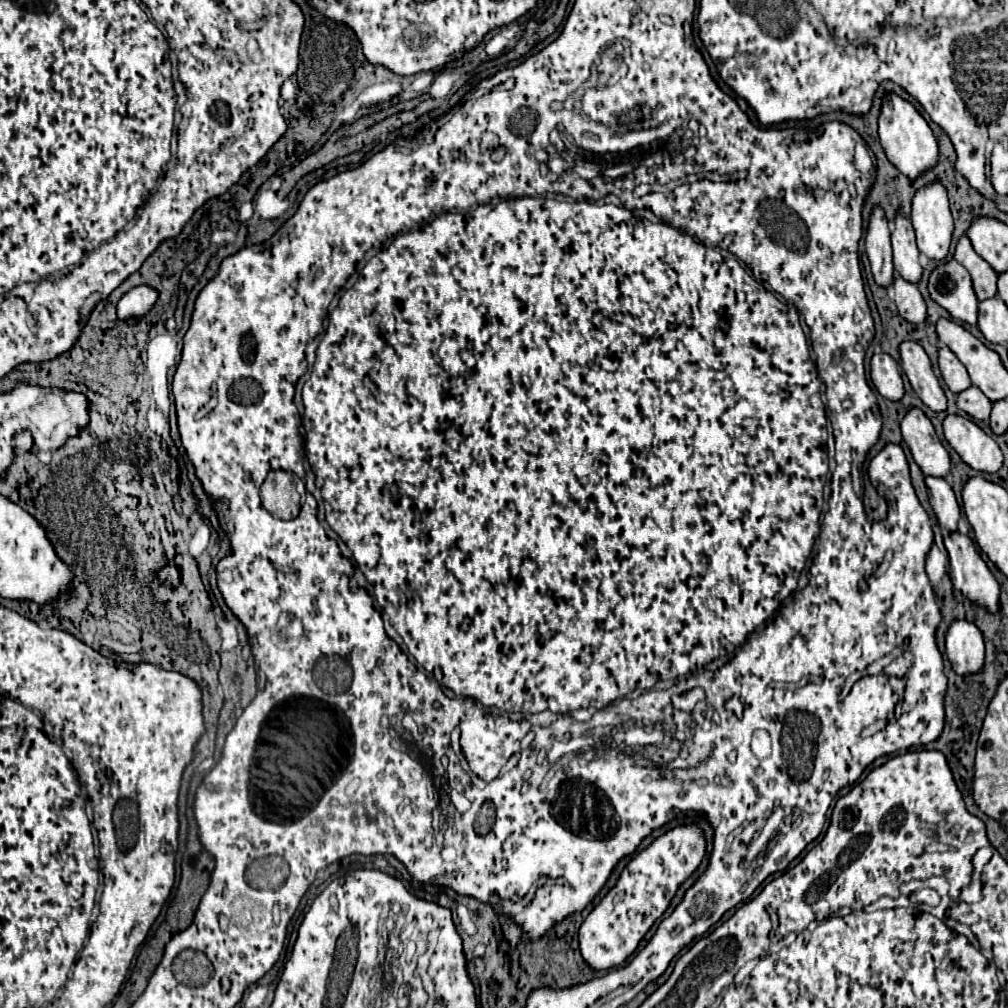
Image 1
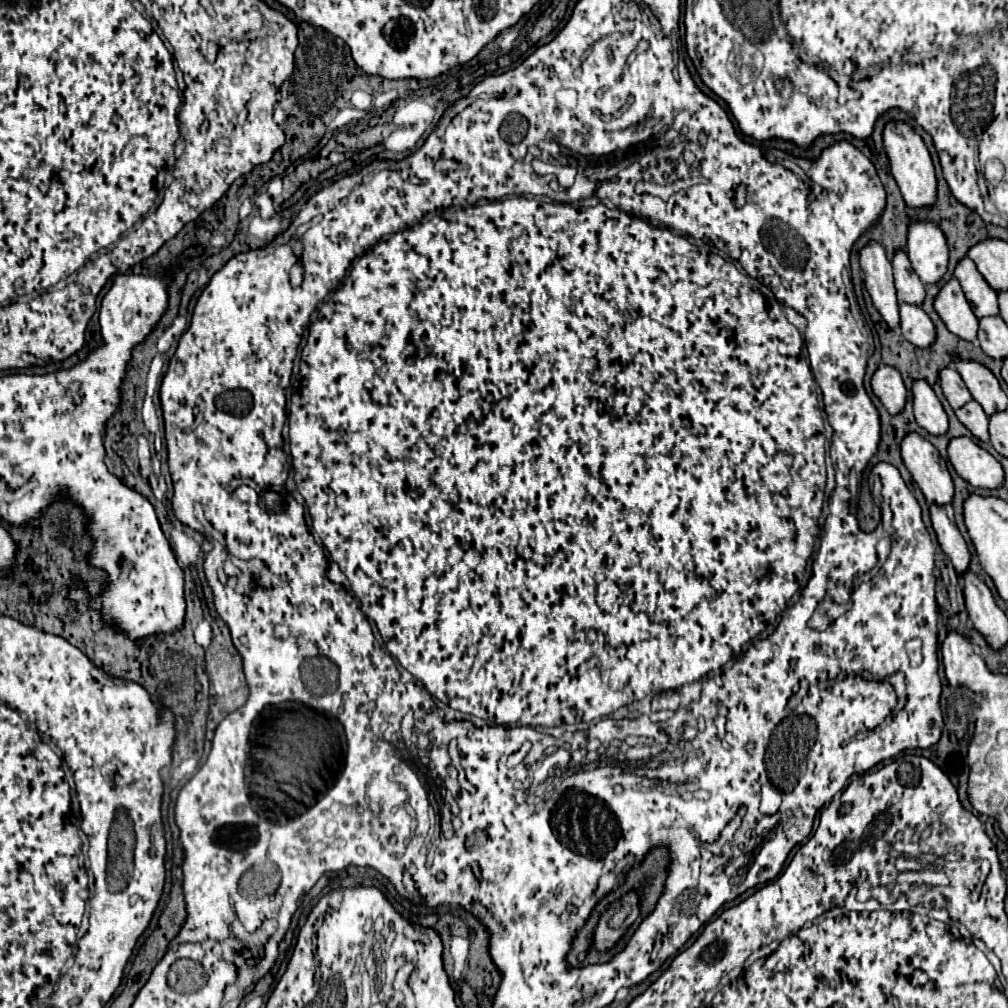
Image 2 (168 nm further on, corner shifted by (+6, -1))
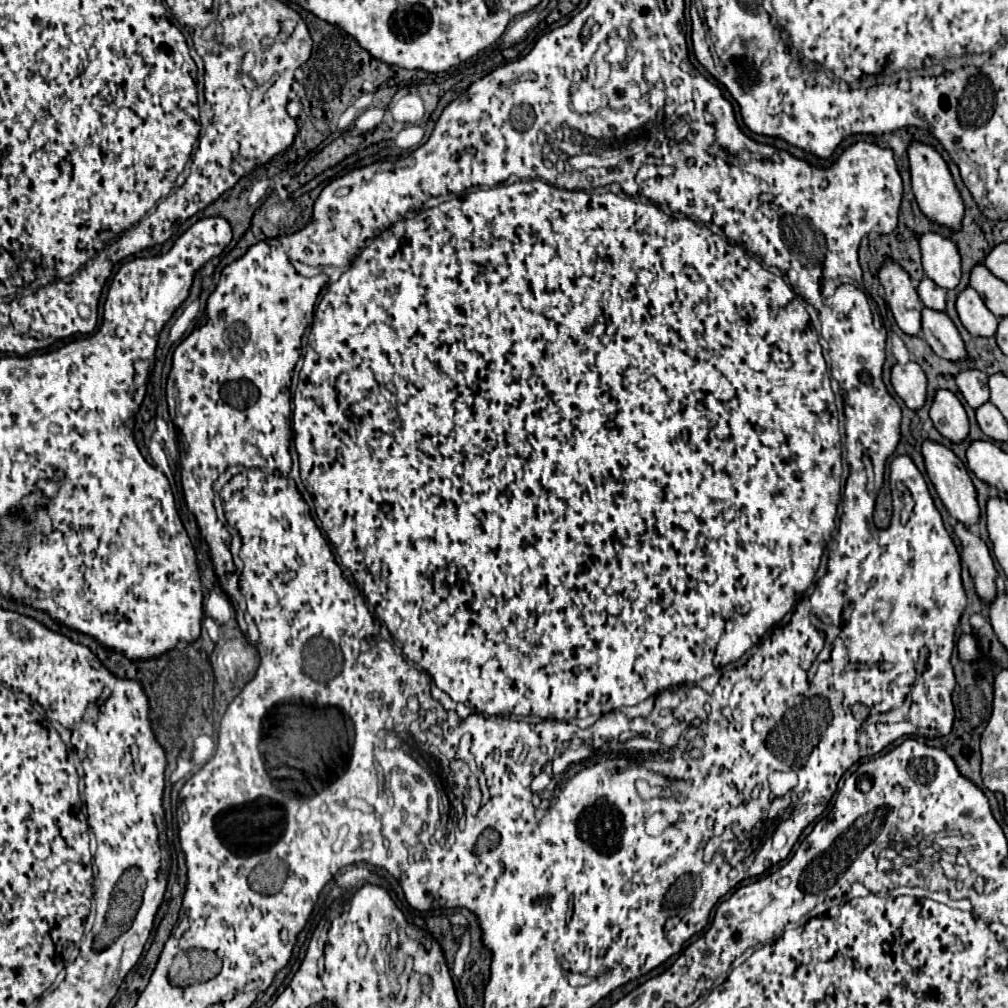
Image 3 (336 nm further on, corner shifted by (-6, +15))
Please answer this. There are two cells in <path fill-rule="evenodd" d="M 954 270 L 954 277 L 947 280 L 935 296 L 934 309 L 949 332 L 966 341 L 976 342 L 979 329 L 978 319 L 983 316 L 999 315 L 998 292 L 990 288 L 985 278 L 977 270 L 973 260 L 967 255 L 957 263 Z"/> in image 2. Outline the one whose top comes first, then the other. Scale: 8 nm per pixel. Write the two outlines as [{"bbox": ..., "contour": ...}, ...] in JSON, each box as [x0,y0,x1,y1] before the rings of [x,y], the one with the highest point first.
[{"bbox":[953,255,999,319],"contour":[[[965,255],[954,270],[953,275],[961,283],[962,292],[974,311],[974,316],[980,319],[983,316],[999,315],[998,292],[990,288],[973,260]]]},{"bbox":[934,278,979,342],"contour":[[[957,278],[947,280],[934,301],[934,309],[949,332],[966,341],[976,342],[979,321],[977,316],[974,316],[974,311],[962,292],[961,283],[958,283]]]}]

